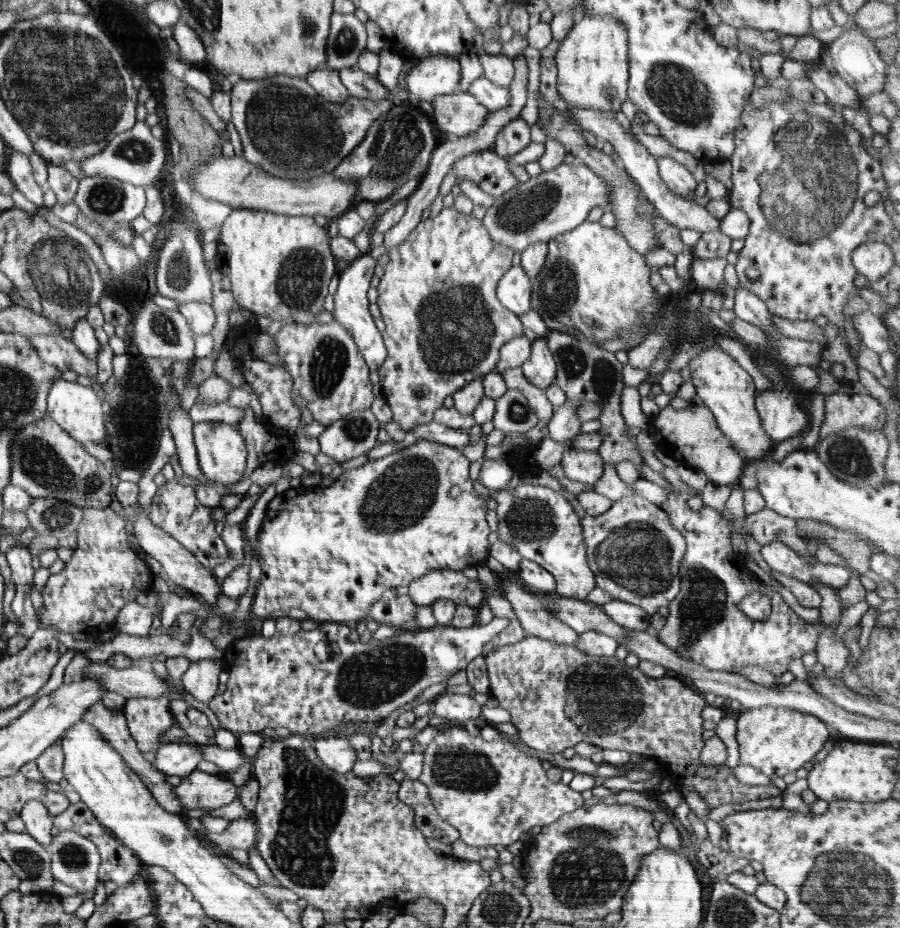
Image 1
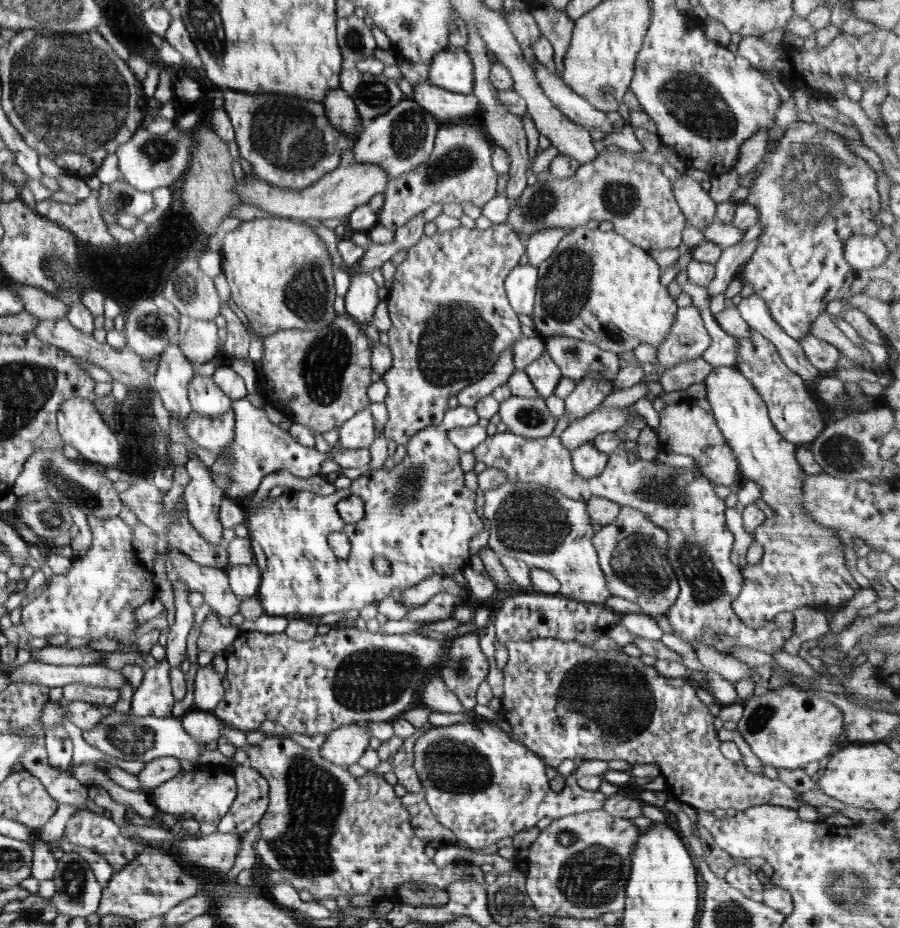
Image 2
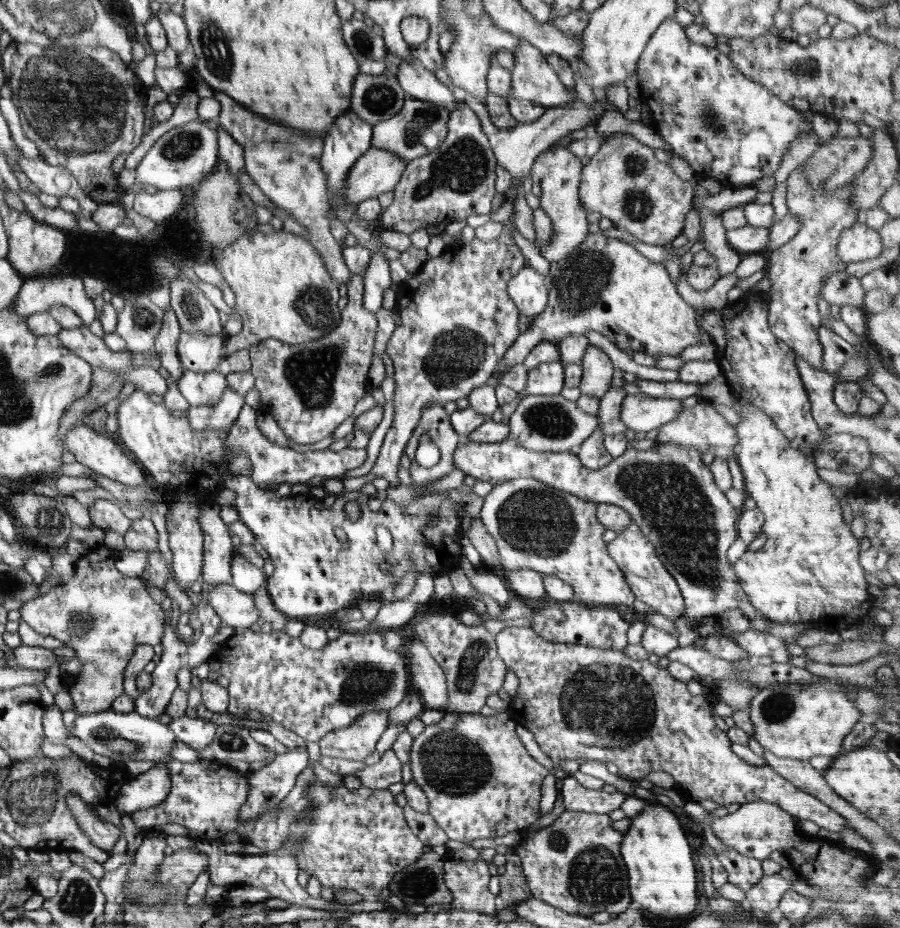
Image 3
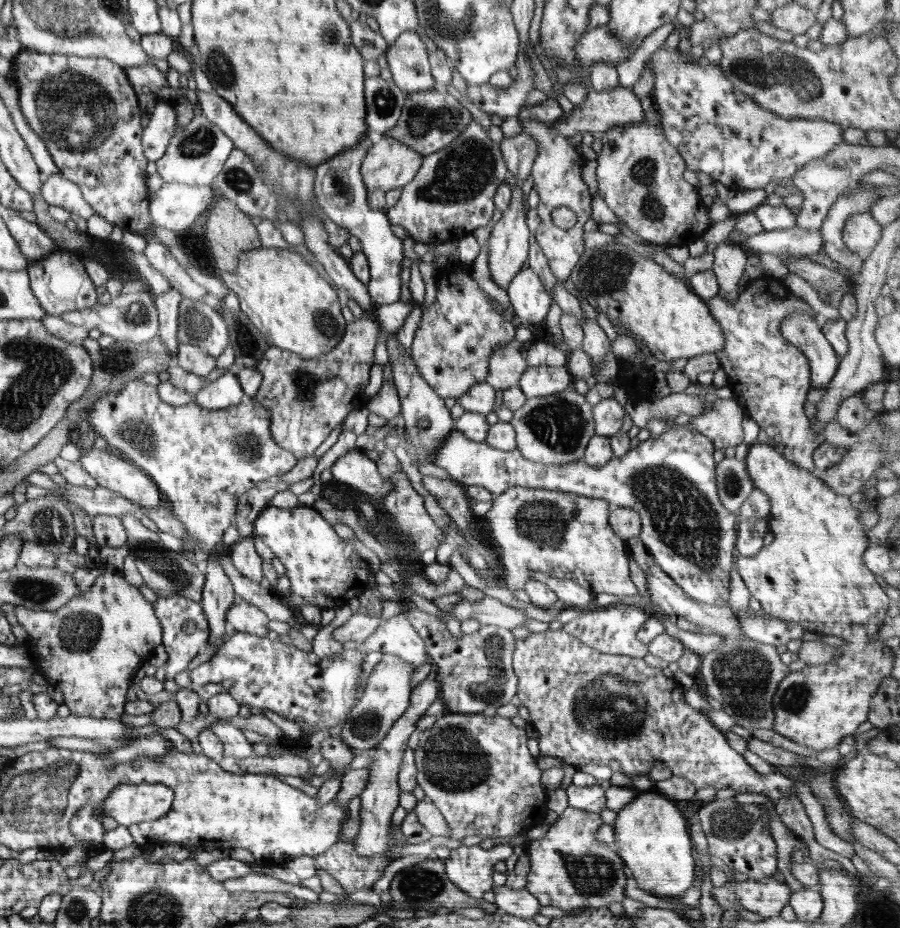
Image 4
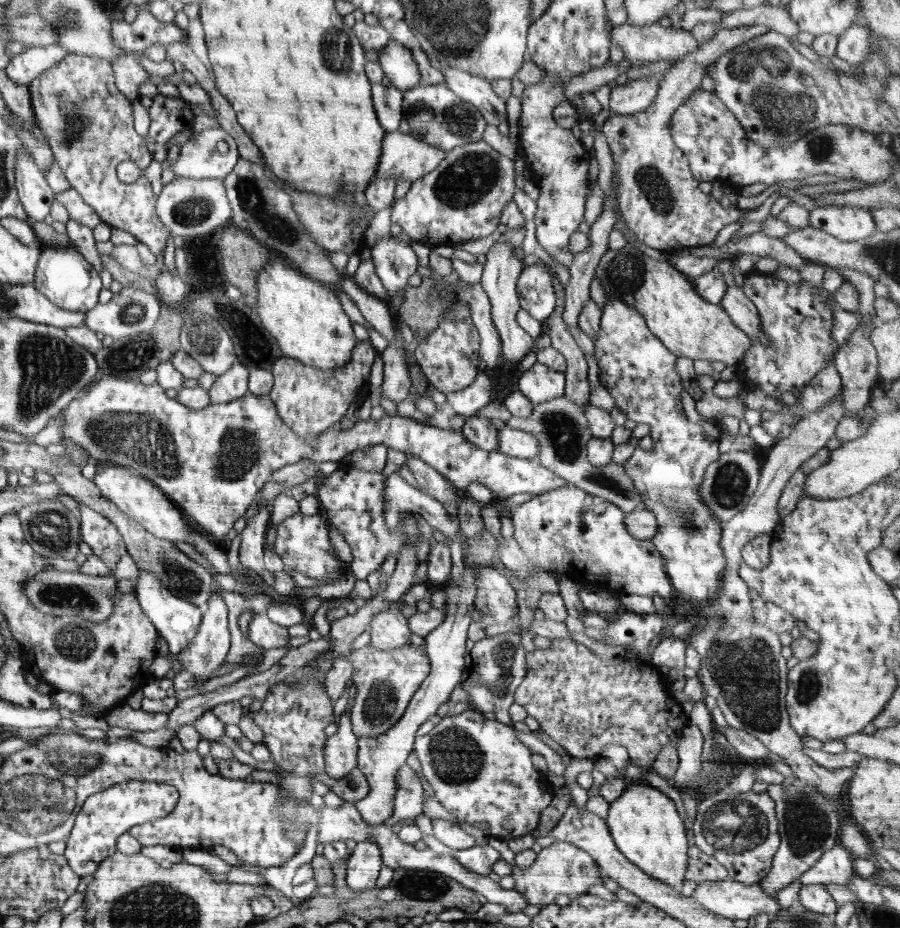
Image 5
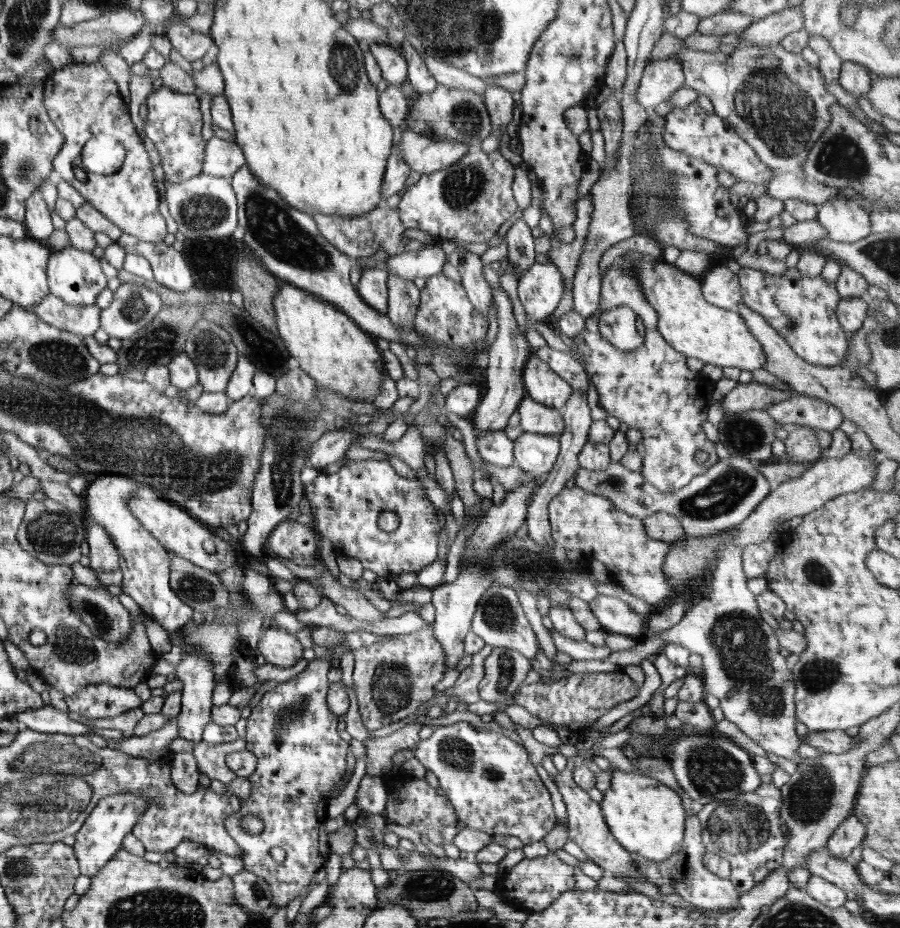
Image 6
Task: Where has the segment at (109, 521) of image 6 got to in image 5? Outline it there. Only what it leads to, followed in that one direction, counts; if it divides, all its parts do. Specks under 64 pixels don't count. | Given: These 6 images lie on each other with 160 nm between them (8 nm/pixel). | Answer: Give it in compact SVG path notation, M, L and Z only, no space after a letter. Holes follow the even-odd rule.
M139 566L138 569L140 579L138 579L134 592L140 606L159 634L162 651L168 655L178 655L182 652L182 649L186 649L190 645L192 638L196 637L202 619L202 610L195 604L174 596L167 588L162 586L161 580L151 572L141 570Z

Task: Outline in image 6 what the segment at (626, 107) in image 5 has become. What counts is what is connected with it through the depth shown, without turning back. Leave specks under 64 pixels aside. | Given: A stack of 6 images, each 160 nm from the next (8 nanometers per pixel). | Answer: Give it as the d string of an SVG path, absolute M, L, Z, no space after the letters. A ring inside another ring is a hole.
M670 56L666 59L650 61L643 70L635 99L650 114L662 102L666 102L685 84L679 58Z

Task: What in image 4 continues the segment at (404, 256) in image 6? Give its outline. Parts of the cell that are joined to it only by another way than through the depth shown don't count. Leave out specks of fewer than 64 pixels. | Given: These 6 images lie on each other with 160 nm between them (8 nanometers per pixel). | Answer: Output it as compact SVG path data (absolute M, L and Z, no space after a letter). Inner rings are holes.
M366 134L366 138L362 139L356 148L340 152L330 157L330 160L324 162L322 166L316 167L314 194L316 202L331 222L345 228L350 235L359 238L361 251L366 255L370 270L368 295L370 295L371 303L379 307L399 300L402 286L399 275L402 272L401 261L404 250L403 240L396 237L390 229L391 223L386 217L385 210L374 210L368 205L368 191L362 181L361 166L372 144L374 144L372 138Z

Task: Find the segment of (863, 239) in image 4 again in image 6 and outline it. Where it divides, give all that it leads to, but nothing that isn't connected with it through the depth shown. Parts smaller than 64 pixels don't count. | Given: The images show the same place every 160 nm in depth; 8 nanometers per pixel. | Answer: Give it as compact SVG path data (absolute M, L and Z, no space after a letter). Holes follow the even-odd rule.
M841 192L832 200L828 200L825 204L818 206L817 210L816 220L826 230L827 237L836 242L853 243L866 238L870 234L871 223L868 212L863 210L856 200L842 197Z

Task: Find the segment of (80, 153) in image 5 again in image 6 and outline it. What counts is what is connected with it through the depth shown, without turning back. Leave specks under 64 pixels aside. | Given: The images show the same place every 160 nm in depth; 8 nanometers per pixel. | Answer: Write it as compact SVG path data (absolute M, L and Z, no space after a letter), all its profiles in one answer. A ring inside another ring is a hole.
M100 62L70 63L60 70L53 70L44 79L46 109L66 138L65 145L53 162L53 171L56 179L68 182L86 203L122 232L149 243L163 242L167 225L159 212L161 196L154 180L153 165L118 87ZM100 134L116 136L126 149L122 168L112 176L100 176L88 171L81 160L86 142Z

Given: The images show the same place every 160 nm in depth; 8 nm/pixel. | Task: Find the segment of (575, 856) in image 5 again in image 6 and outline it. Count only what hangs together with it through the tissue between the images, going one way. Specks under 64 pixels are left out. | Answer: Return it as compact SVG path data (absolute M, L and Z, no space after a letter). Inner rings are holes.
M553 852L538 858L523 858L518 864L504 873L500 879L504 882L505 903L528 912L545 910L562 893L574 891L574 867L558 859Z

